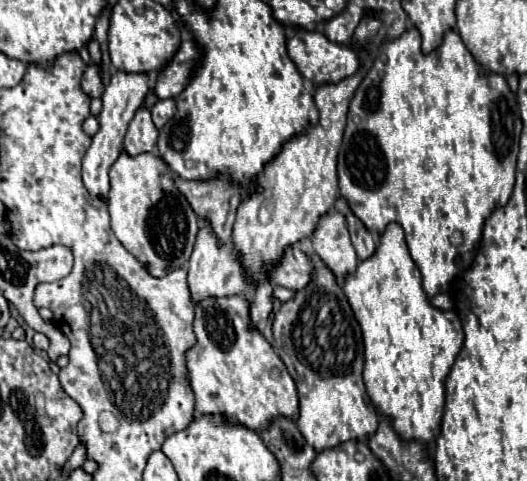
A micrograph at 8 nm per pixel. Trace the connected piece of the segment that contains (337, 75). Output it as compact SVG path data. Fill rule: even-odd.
M293 29L293 37L287 39L287 53L301 71L305 79L309 79L313 85L321 83L337 83L345 75L353 75L359 69L359 59L357 53L341 43L329 41L323 33L319 31L307 31L307 29Z

